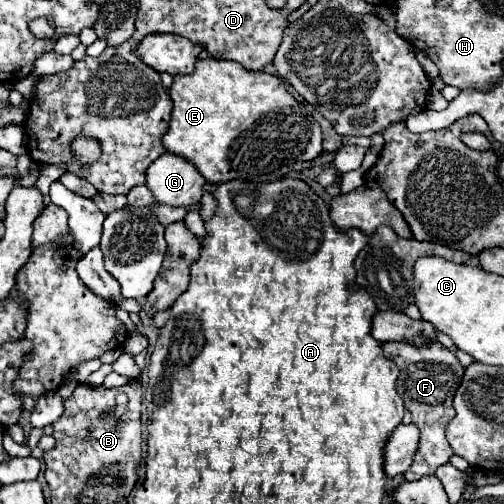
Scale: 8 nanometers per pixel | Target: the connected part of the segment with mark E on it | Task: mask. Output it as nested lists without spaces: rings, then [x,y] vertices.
[[[204,58],[204,60],[196,62],[196,70],[192,74],[174,76],[174,84],[170,88],[170,96],[172,96],[172,102],[174,102],[174,110],[172,110],[172,118],[170,118],[170,128],[164,134],[162,142],[164,142],[168,152],[174,152],[174,154],[180,154],[182,158],[188,158],[198,168],[198,172],[212,184],[220,184],[220,182],[228,182],[228,180],[250,180],[250,182],[254,180],[256,182],[262,176],[272,174],[272,172],[276,172],[276,170],[280,170],[284,166],[290,166],[294,162],[310,162],[322,152],[322,130],[320,130],[320,124],[316,120],[312,120],[312,116],[306,114],[306,110],[308,110],[306,104],[298,102],[288,92],[288,88],[284,86],[284,80],[280,76],[266,74],[266,72],[250,72],[250,70],[242,68],[238,62],[230,62],[230,60]]]

